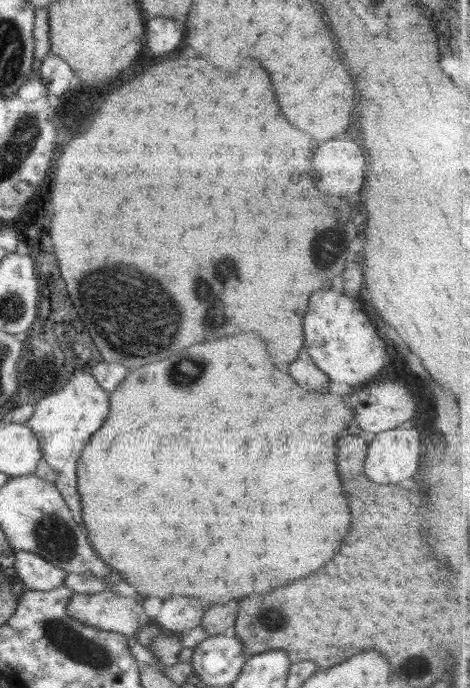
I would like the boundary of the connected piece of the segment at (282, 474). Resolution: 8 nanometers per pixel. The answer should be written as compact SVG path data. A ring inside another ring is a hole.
M246 332L238 336L224 336L220 340L204 344L194 344L178 356L142 368L134 368L126 376L126 380L118 384L118 388L109 395L110 412L102 426L90 436L78 460L77 489L83 504L83 523L84 528L88 530L88 541L100 555L100 560L104 561L113 572L120 572L134 586L139 596L144 598L160 596L164 600L180 594L186 594L188 597L198 596L206 598L205 606L208 608L224 604L234 596L241 599L252 592L268 592L276 586L286 586L286 582L290 584L294 580L302 580L310 572L322 568L328 560L332 560L342 540L348 536L352 514L344 497L343 482L338 473L336 440L338 434L346 431L348 424L354 421L355 409L348 407L350 400L346 401L342 396L336 396L332 392L322 394L300 388L290 374L284 374L278 368L274 368L272 358L264 348L264 338L260 334ZM304 414L306 416L312 414L324 420L304 420ZM288 418L302 420L302 430L300 432L294 432L294 428L290 430ZM254 462L260 462L260 466L276 466L276 468L256 468Z

